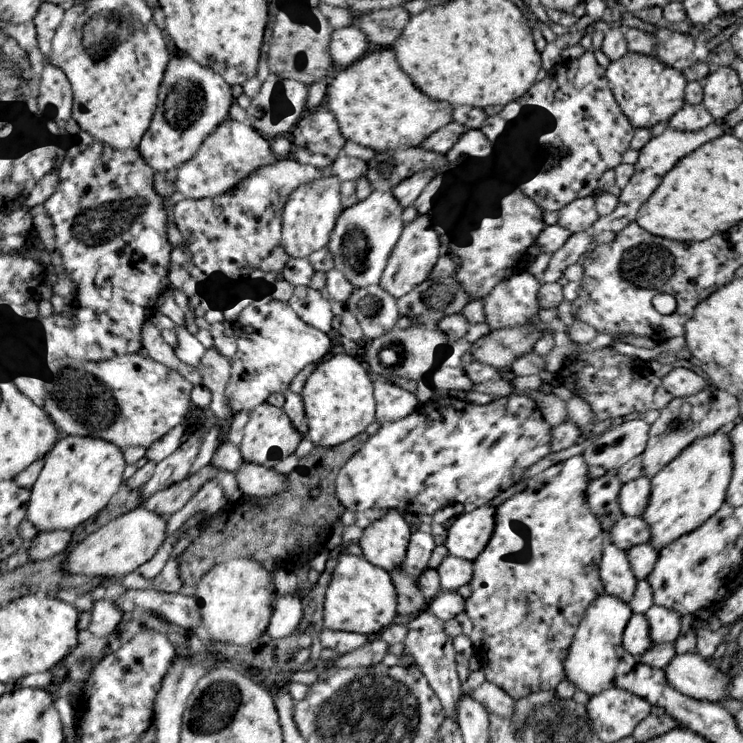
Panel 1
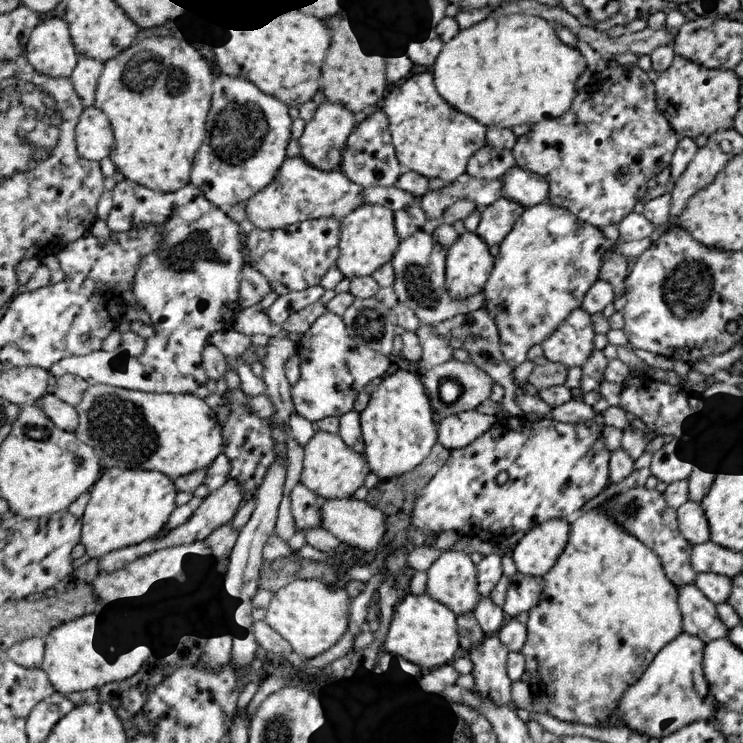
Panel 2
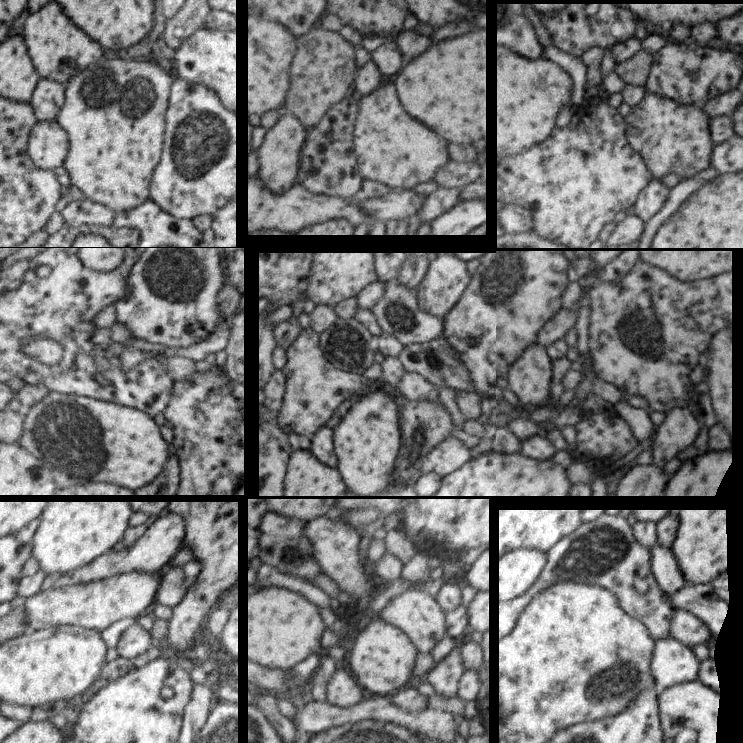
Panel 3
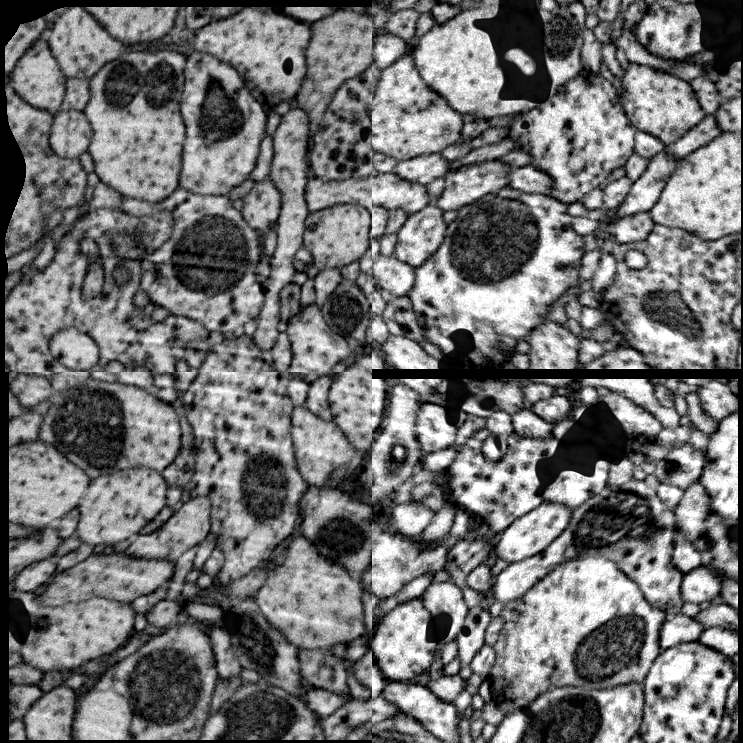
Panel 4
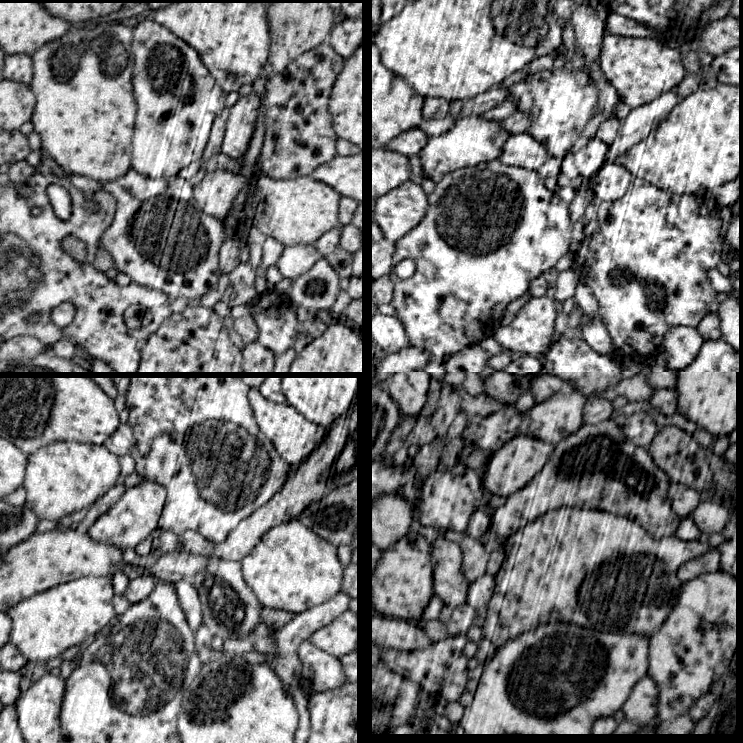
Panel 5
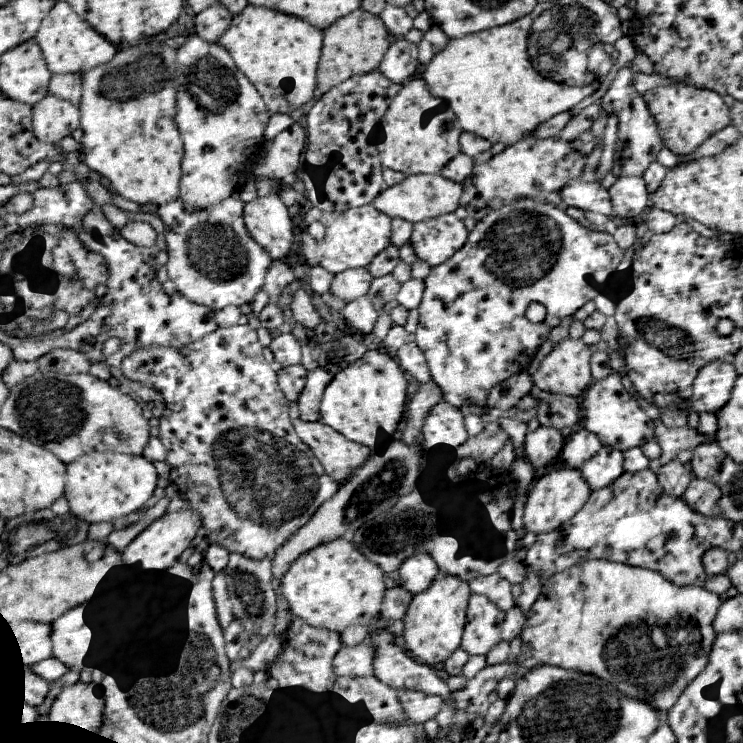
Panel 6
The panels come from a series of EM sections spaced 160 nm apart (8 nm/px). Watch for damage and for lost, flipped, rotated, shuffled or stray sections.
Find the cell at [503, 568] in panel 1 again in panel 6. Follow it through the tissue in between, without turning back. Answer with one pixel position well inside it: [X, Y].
[649, 639]

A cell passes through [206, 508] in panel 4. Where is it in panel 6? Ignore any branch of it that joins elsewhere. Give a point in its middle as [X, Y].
[157, 549]

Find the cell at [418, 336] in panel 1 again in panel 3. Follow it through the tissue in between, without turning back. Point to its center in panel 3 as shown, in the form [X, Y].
[425, 425]

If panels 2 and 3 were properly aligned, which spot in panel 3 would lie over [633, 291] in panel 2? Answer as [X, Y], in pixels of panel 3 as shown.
[587, 319]

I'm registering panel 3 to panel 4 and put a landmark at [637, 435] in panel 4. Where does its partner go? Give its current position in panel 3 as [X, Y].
[608, 461]

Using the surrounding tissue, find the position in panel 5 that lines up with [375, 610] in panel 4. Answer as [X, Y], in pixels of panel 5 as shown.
[352, 569]

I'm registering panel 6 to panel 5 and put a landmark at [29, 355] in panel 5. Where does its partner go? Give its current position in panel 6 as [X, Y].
[63, 369]

